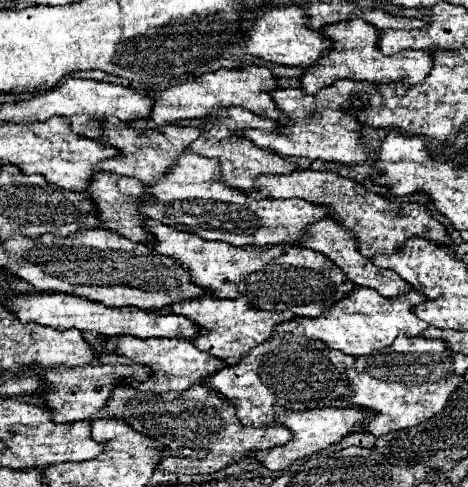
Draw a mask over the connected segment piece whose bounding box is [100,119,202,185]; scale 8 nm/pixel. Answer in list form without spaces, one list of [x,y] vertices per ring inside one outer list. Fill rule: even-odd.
[[[106,119],[102,123],[102,127],[104,127],[104,143],[120,149],[122,157],[118,157],[114,161],[104,161],[100,165],[100,169],[116,173],[116,175],[134,177],[134,179],[140,179],[142,183],[150,183],[150,185],[156,179],[160,181],[160,177],[164,177],[166,169],[172,167],[172,163],[176,163],[178,153],[190,151],[190,143],[194,139],[198,139],[202,133],[202,129],[180,127],[180,125],[162,125],[156,129],[136,129],[128,123],[124,125],[122,121],[116,121],[116,119]]]

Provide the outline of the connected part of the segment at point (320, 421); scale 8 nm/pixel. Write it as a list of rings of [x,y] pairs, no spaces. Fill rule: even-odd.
[[[324,407],[324,409],[308,409],[308,411],[284,411],[284,409],[276,409],[276,421],[280,421],[282,425],[286,425],[292,431],[292,441],[286,443],[284,447],[274,447],[268,451],[258,451],[254,453],[254,457],[266,465],[270,471],[282,471],[288,465],[292,465],[294,461],[308,457],[312,453],[318,453],[330,445],[340,443],[348,433],[354,431],[356,425],[362,425],[366,419],[370,419],[372,413],[364,411],[364,409],[356,409],[356,407]]]

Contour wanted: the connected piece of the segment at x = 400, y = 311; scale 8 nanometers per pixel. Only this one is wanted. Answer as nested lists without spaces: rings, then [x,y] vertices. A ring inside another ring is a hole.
[[[358,287],[352,295],[330,307],[326,313],[314,319],[304,319],[304,317],[294,317],[288,323],[280,327],[280,331],[290,331],[292,321],[300,321],[304,327],[304,335],[308,339],[320,339],[324,341],[330,349],[338,349],[346,355],[362,357],[370,355],[374,351],[382,351],[394,343],[398,335],[406,337],[418,337],[428,329],[428,323],[420,321],[414,315],[414,307],[422,303],[422,297],[418,291],[410,291],[408,295],[396,297],[396,299],[386,299],[378,291],[368,289],[368,287]]]

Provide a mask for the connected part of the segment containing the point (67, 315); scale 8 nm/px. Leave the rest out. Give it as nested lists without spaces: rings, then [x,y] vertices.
[[[38,293],[38,295],[16,295],[10,303],[10,309],[18,315],[22,323],[34,321],[52,329],[80,329],[94,335],[106,335],[106,337],[118,337],[118,335],[130,335],[138,339],[150,339],[150,337],[184,337],[184,339],[196,339],[206,333],[206,329],[198,327],[196,323],[188,321],[184,315],[160,315],[156,311],[142,311],[142,309],[112,309],[106,305],[100,305],[96,301],[84,301],[82,297],[72,297],[64,293]]]

